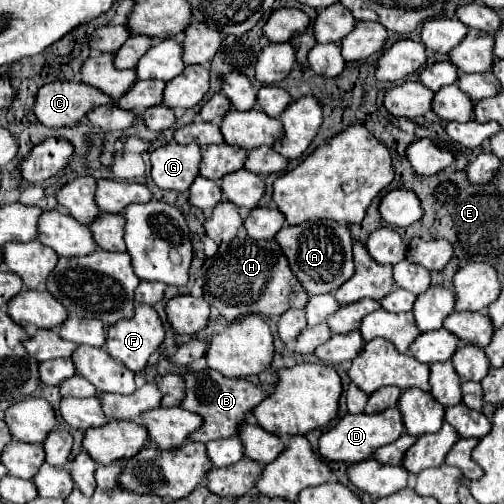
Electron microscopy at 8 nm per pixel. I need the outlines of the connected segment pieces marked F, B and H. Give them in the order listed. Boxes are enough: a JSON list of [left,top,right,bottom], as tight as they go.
[[107,305,165,371],[181,369,269,441],[203,237,309,323]]

